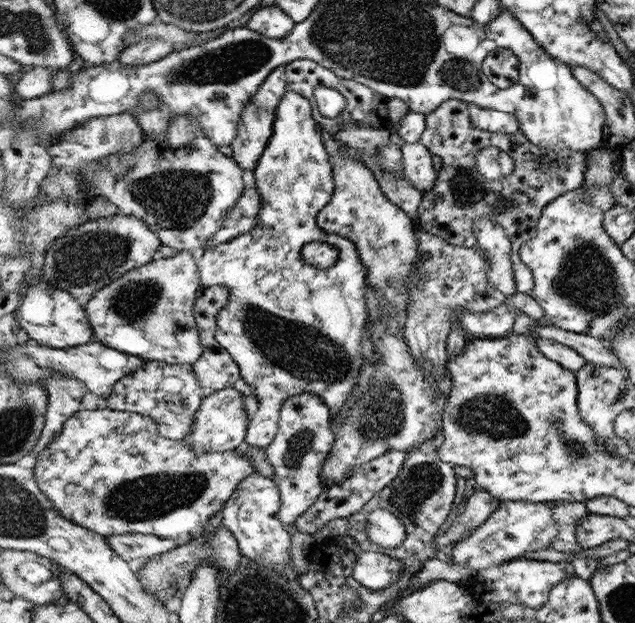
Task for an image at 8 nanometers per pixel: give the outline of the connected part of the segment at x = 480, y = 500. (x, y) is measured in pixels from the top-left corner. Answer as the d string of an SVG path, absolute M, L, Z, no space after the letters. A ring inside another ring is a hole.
M482 489L476 491L464 504L462 514L456 518L453 525L434 540L436 548L449 546L454 541L458 541L466 530L473 531L478 528L499 507L500 500Z

